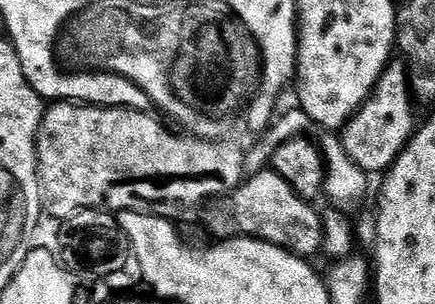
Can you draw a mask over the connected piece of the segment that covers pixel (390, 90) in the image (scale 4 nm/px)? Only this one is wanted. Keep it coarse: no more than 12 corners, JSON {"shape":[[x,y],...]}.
{"shape":[[390,63],[340,133],[368,174],[415,131],[406,65]]}

